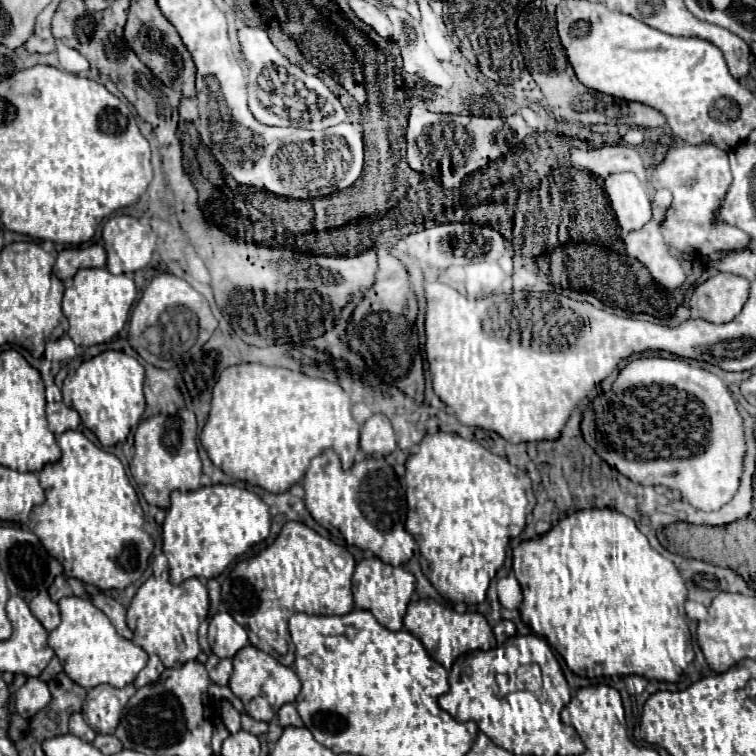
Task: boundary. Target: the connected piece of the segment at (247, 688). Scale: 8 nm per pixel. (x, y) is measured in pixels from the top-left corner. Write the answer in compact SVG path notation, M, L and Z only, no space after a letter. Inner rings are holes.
M245 646L233 656L233 674L229 680L229 688L243 702L249 716L261 722L271 722L283 704L295 702L301 690L301 682L293 668L279 664L273 656L257 650L255 646Z

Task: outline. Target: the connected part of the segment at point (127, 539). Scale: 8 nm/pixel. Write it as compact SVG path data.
M77 430L63 432L57 438L57 444L63 456L59 462L47 464L39 472L39 482L43 484L47 500L39 508L33 508L28 526L31 532L35 532L35 536L39 536L47 552L51 552L51 556L63 564L67 578L79 578L81 582L93 584L99 590L127 588L145 572L153 552L153 540L143 530L143 510L125 474L125 468L113 454L97 448Z

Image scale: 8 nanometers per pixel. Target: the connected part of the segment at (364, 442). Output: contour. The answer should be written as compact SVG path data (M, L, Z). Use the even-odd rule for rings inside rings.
M383 414L371 416L361 428L361 450L365 456L389 456L397 448L391 422Z

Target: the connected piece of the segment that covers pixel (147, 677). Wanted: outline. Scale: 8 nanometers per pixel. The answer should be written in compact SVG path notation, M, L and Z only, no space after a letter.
M149 656L149 660L147 660L147 666L137 674L137 678L135 678L135 688L143 688L143 686L147 686L147 684L153 684L159 676L161 676L161 672L165 670L165 666L163 666L163 662L159 660L159 656Z

